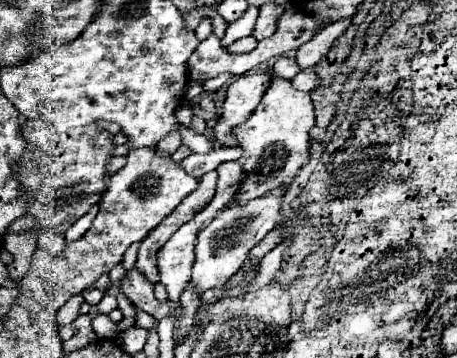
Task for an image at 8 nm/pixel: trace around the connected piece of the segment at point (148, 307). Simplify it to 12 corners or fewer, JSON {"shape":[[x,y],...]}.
{"shape":[[136,269],[126,273],[120,291],[156,319],[174,317],[174,339],[184,341],[180,333],[182,303],[160,303],[152,283]]}

